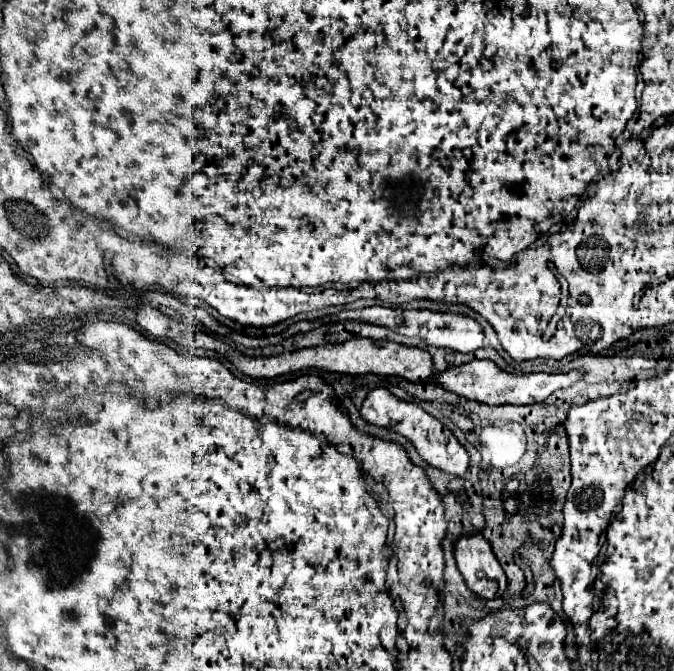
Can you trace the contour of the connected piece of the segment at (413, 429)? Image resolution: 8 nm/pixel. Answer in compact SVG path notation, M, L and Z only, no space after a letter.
M374 388L368 398L362 402L360 408L360 416L374 426L382 426L382 428L390 428L394 432L398 432L400 436L408 438L416 452L422 456L424 462L428 462L430 466L446 472L446 474L464 474L468 470L470 464L470 456L468 452L460 446L460 442L454 438L454 434L434 416L426 414L422 408L418 408L414 402L404 402L400 398L396 398L394 394L390 394L386 388Z

